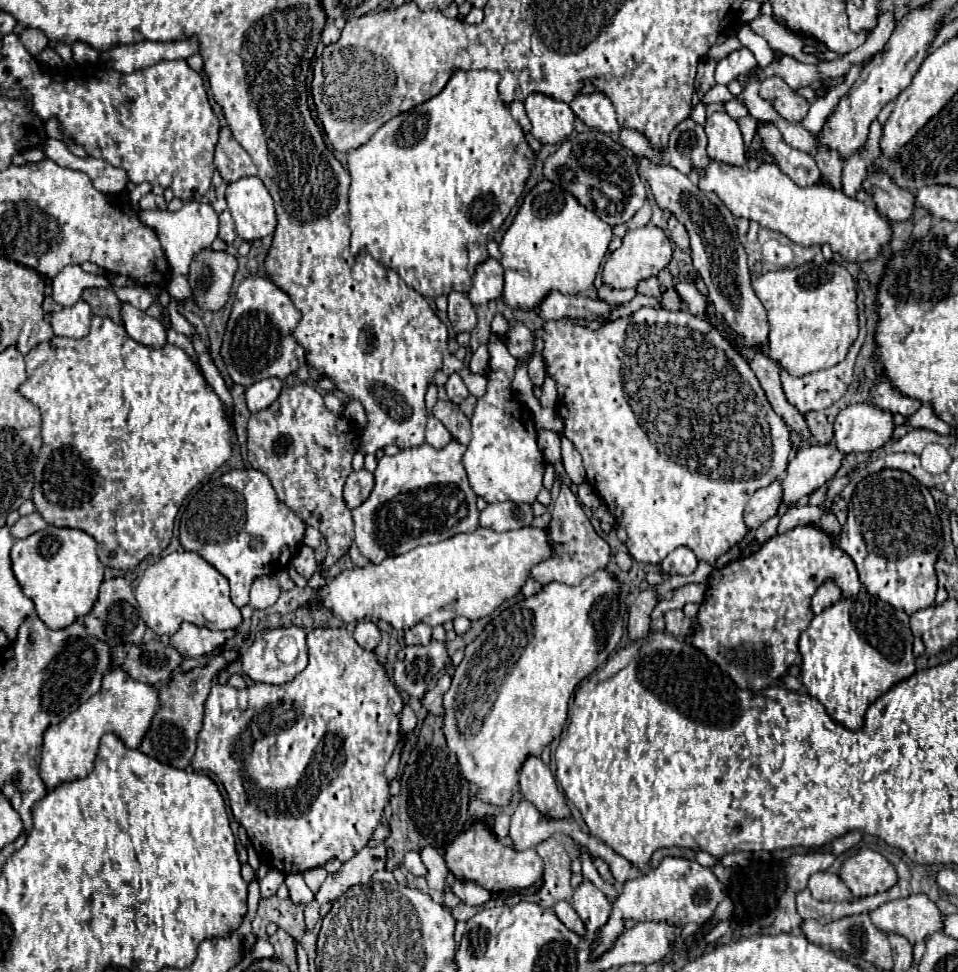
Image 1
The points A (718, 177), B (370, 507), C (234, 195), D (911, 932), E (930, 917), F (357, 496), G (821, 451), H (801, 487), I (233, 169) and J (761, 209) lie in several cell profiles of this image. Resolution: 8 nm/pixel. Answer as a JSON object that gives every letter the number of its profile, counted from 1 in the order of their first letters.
{"A":1,"B":2,"C":3,"D":4,"E":4,"F":5,"G":6,"H":6,"I":7,"J":1}

